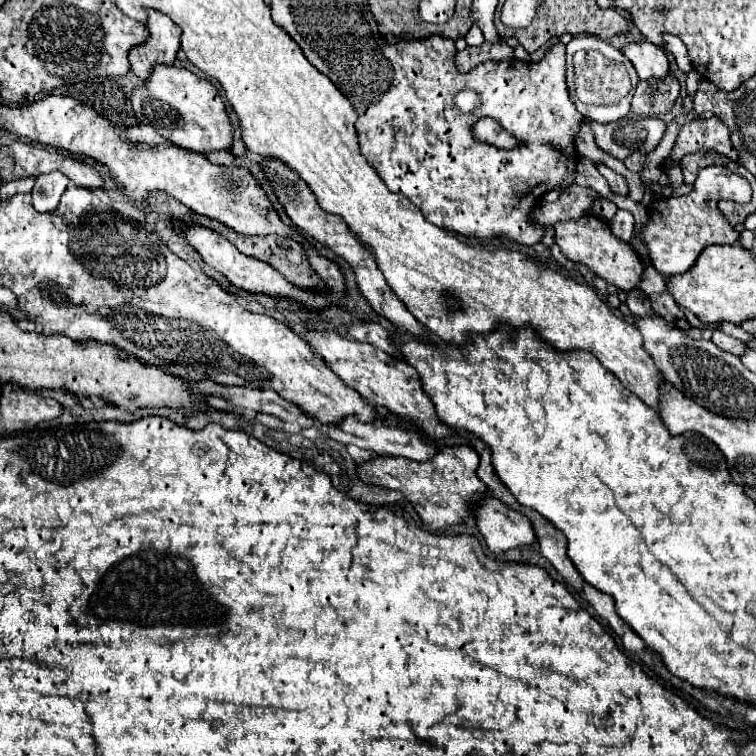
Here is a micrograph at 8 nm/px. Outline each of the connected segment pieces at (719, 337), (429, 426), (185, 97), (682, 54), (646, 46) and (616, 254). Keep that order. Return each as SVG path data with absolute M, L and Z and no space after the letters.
M690 330L688 334L692 336L692 332L694 332L696 338L712 340L720 350L726 350L726 352L730 352L734 356L742 356L746 352L746 344L744 342L740 342L740 340L732 338L732 336L726 336L722 330L714 330L714 332L712 330Z
M306 330L306 334L302 334L302 336L308 338L310 348L318 356L322 356L324 364L330 370L334 370L334 374L338 374L338 378L342 378L342 382L346 382L346 386L360 392L372 404L382 406L402 418L414 418L418 424L422 424L422 430L426 430L426 434L430 438L446 438L446 436L454 434L454 430L444 426L438 420L438 416L434 414L434 404L424 394L418 372L412 366L408 366L406 362L402 362L400 358L394 358L370 344L348 340L330 330L326 330L326 332Z
M154 66L150 78L142 86L134 88L132 108L140 124L150 124L156 132L180 148L202 154L228 150L232 146L232 126L218 90L186 68Z
M666 34L666 36L664 36L664 48L676 58L676 64L678 64L678 68L680 68L682 72L690 72L690 70L692 70L690 60L688 60L688 50L686 50L686 46L684 46L676 36Z
M648 40L630 42L630 44L624 46L622 52L634 64L640 80L662 78L662 76L666 76L670 72L668 54L660 46L654 46Z
M578 218L556 224L556 244L570 260L586 264L596 276L604 278L608 284L614 284L620 290L628 292L636 288L642 278L642 264L634 248L628 242L618 240L612 234L610 226L600 218Z

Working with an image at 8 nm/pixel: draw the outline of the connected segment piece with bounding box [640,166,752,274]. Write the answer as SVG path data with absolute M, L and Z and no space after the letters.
M708 166L700 170L694 190L688 196L654 198L648 206L648 222L640 232L640 240L648 248L652 266L660 274L684 274L688 272L700 252L710 244L736 244L740 232L718 210L718 200L747 200L752 198L752 188L746 178L730 172L724 166Z

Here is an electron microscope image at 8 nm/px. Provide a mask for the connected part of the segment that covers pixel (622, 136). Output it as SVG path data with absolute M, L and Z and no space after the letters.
M628 114L626 118L610 124L590 122L596 142L602 150L640 150L652 152L666 132L666 124L656 118Z

